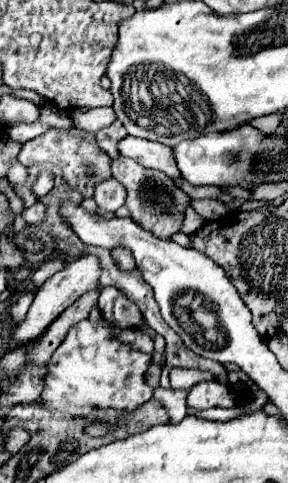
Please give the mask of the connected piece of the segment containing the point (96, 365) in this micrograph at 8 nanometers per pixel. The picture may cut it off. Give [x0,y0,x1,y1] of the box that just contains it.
[42,318,154,418]

